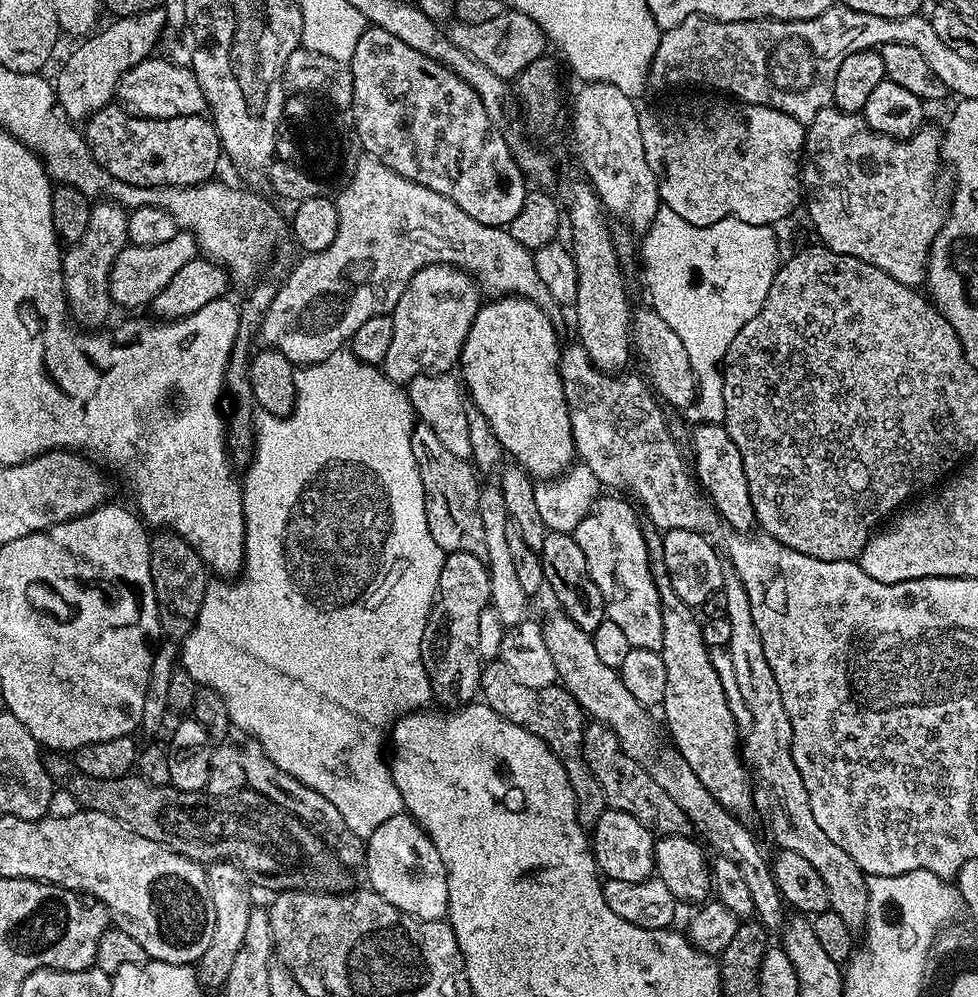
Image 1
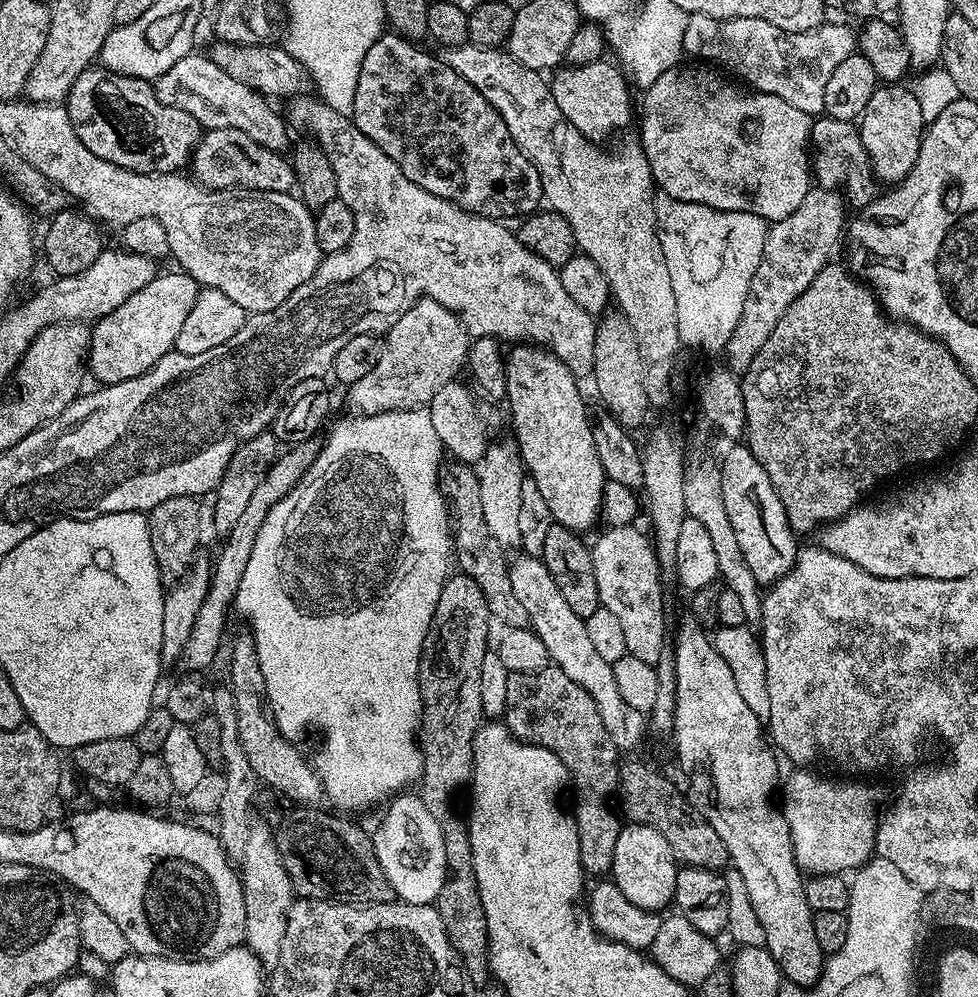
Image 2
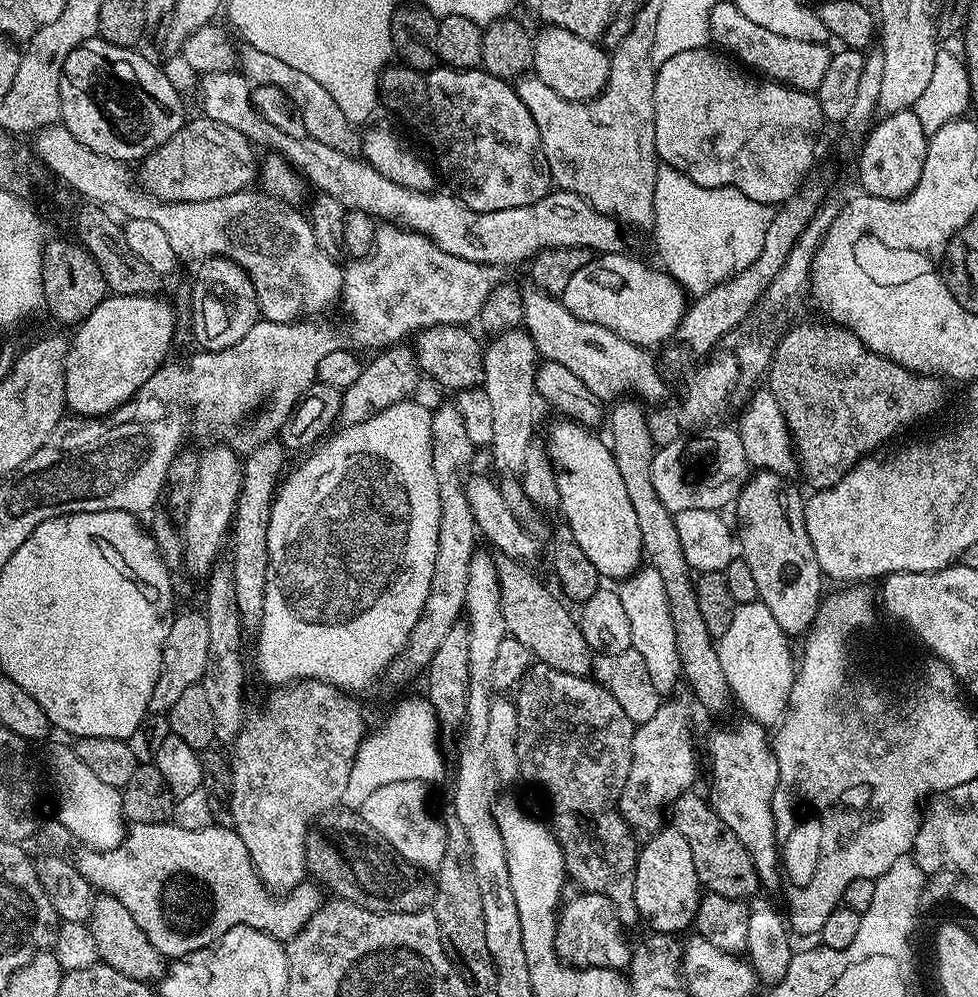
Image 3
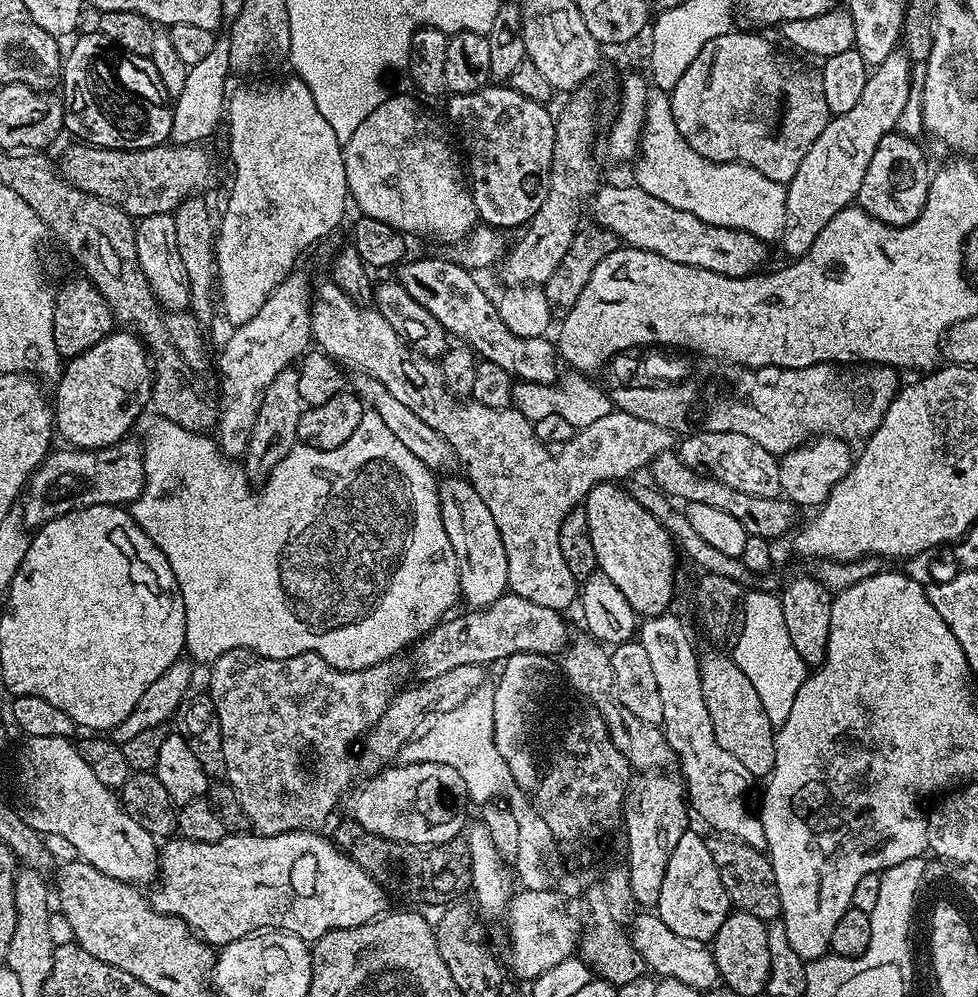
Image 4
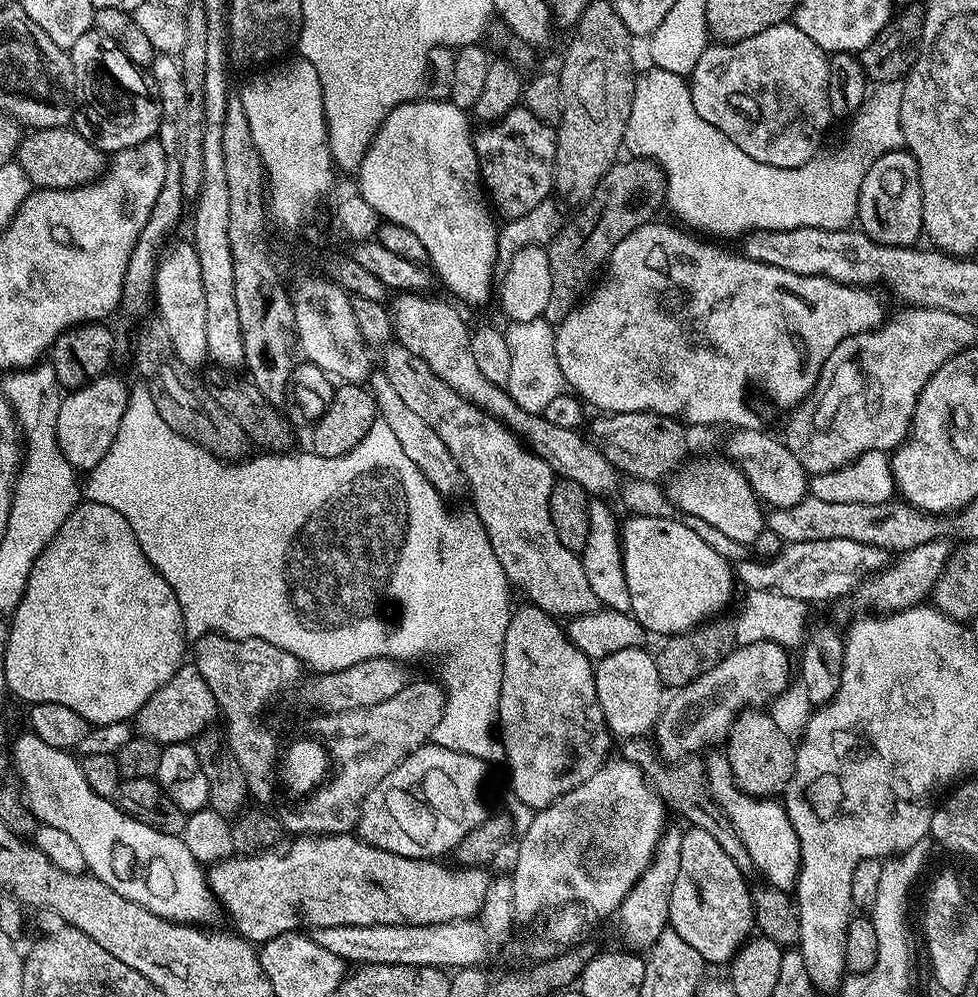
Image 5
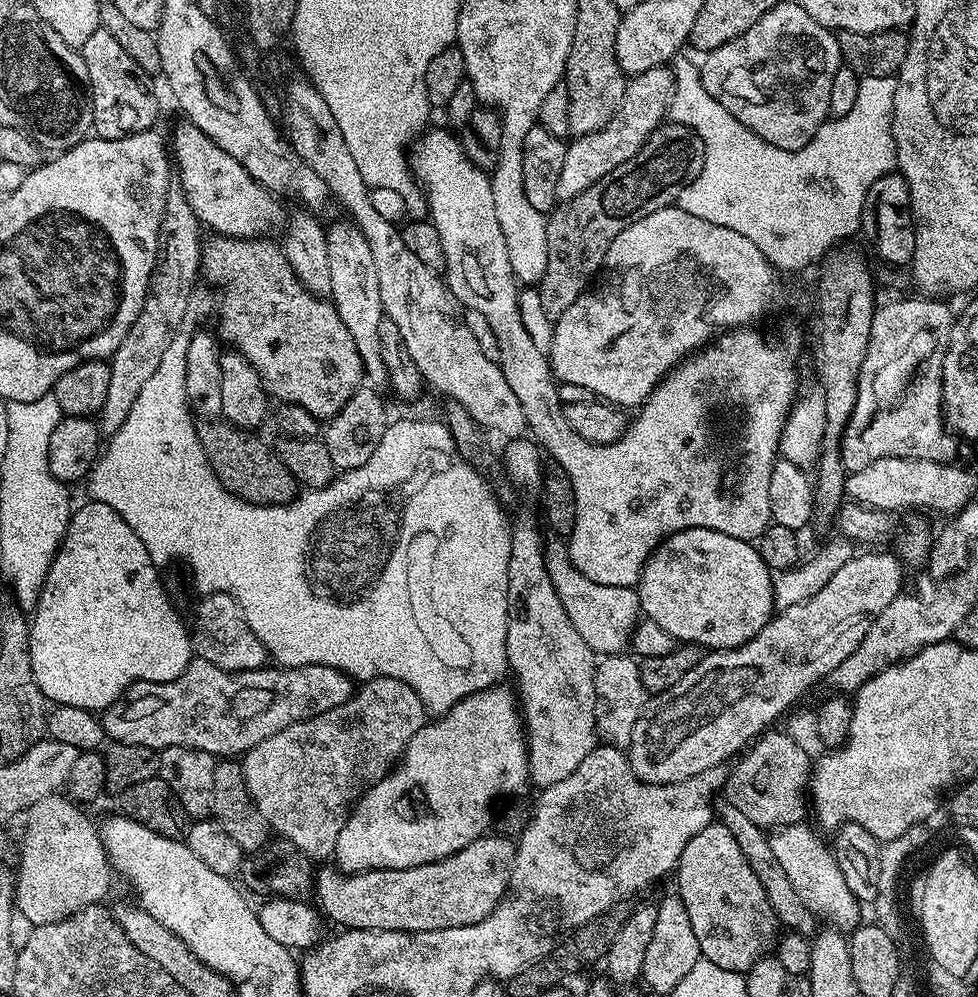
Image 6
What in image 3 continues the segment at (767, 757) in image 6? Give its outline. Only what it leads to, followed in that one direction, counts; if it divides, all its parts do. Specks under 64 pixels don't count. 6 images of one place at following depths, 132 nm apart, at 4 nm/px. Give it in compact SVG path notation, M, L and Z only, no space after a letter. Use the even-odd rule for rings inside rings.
M620 398L611 405L606 416L606 429L612 435L610 447L614 458L618 462L618 470L622 474L622 482L626 482L626 494L634 506L634 514L638 514L638 530L642 530L642 546L647 563L662 574L662 586L666 586L666 598L670 602L670 618L674 618L674 634L678 642L678 654L680 655L680 670L683 679L688 679L696 700L704 708L724 708L733 699L732 691L728 688L726 674L722 670L722 662L716 653L716 644L710 630L706 630L706 622L702 618L702 610L698 608L696 597L696 585L694 573L688 567L688 560L684 556L678 520L673 513L666 510L662 498L658 498L656 487L652 481L652 463L658 451L658 445L652 441L652 435L648 429L648 412L645 405L635 398Z

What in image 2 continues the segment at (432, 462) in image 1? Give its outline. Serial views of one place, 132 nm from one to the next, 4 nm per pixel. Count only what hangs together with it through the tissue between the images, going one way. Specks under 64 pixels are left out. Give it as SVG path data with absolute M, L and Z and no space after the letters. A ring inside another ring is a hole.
M452 462L443 469L442 491L450 505L454 517L454 560L463 575L474 578L478 586L482 586L482 594L486 594L486 606L493 621L501 620L505 629L527 628L530 621L522 602L514 595L508 577L508 564L504 556L506 549L490 534L490 526L486 526L486 518L482 518L482 497L478 491L478 478L469 465Z

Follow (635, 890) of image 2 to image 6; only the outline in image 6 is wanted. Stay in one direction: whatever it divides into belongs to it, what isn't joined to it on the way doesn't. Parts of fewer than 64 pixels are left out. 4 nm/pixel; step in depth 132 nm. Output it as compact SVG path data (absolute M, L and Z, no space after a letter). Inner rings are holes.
M719 822L698 830L686 842L686 850L682 850L674 869L675 876L675 891L686 906L701 957L722 970L747 974L750 966L775 945L778 921L766 890L762 890L762 882L758 882L754 870L750 870L750 862L746 862L746 854L734 842L734 834Z

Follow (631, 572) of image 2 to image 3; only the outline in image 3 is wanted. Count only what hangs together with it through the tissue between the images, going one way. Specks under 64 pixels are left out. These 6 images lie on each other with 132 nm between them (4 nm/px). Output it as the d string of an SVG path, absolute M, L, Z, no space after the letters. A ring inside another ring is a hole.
M640 566L618 584L618 608L622 618L630 622L632 647L642 654L646 671L654 686L662 694L668 694L681 675L678 642L674 634L674 618L670 618L670 602L666 598L666 586L662 586L662 574L651 566Z

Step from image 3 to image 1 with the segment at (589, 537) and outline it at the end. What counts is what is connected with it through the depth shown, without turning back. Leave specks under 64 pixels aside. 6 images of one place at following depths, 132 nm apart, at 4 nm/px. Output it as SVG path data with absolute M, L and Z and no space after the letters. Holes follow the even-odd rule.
M501 296L487 301L478 310L466 342L462 346L458 376L471 396L474 405L489 419L498 442L513 461L527 470L528 475L540 480L551 480L567 472L577 459L570 410L564 397L560 377L560 340L556 328L541 305L523 296Z

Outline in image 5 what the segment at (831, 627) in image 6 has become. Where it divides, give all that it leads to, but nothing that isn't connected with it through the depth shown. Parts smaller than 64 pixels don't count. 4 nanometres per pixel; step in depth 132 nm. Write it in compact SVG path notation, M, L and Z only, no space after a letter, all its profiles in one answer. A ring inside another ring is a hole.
M948 538L932 540L929 544L910 549L909 552L899 553L887 567L860 584L858 596L861 602L876 614L891 614L900 612L903 608L917 607L929 597L938 578L948 567L954 552L950 541ZM754 642L732 649L718 666L706 670L694 682L679 689L676 696L660 710L654 729L654 744L665 761L683 760L689 754L700 754L728 739L732 723L741 712L771 705L788 689L794 676L794 664L788 661L789 649L774 642Z

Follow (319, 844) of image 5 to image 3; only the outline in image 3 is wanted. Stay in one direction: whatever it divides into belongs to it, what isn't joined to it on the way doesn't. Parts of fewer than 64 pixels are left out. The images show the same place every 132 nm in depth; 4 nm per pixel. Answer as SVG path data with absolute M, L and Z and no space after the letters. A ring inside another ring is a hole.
M174 822L167 824L133 824L125 831L124 840L117 848L111 848L105 852L95 850L81 851L80 857L75 857L74 863L76 869L83 874L88 881L91 882L93 889L99 890L105 896L113 896L118 898L118 902L122 902L122 906L130 912L130 918L134 918L134 922L142 928L142 934L146 934L146 938L150 938L150 942L155 946L166 958L183 958L197 952L203 948L209 948L214 941L222 938L222 934L226 934L226 930L230 930L239 924L245 924L251 928L262 930L266 934L270 934L275 940L287 942L295 938L298 930L302 930L302 926L306 926L306 922L310 922L310 918L320 909L322 903L321 885L315 882L305 882L298 885L297 888L291 888L283 894L269 892L260 880L260 876L254 870L250 862L250 854L246 850L246 846L242 846L242 838L238 838L235 828L231 826L213 826L211 828L203 828L202 830L186 830L182 826L178 826Z

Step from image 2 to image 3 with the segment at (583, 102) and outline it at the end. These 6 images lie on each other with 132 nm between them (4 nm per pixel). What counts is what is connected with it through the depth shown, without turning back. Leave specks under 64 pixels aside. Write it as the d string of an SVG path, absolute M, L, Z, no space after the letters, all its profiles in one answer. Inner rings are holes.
M544 26L541 29L541 32L537 31L534 36L534 62L532 67L535 76L542 82L546 82L546 86L550 86L550 90L554 90L567 100L593 100L595 96L599 96L600 91L608 81L609 53L597 41L578 38L578 34L570 34L570 30L565 28Z

